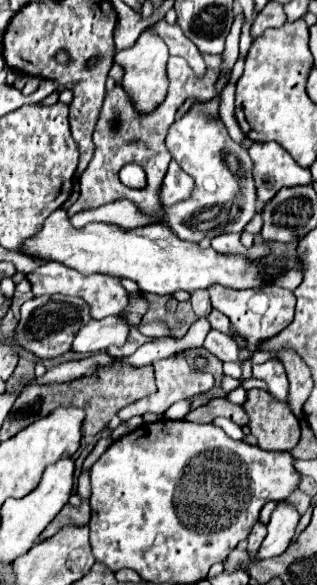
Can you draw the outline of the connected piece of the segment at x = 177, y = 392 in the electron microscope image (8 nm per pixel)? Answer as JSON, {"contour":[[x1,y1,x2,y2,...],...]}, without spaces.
{"contour":[[170,356,170,358,162,358,162,360,156,360,152,362,154,366,154,372,156,372,156,392,138,400,136,404,132,406,126,406,118,412,118,418,120,420,130,420,132,416,142,416,146,412,154,412,154,414,164,414,174,402,178,400,188,400,192,396,198,396,198,394,204,394,208,390,212,390,214,386,214,376,210,372,204,372,204,370,198,370,194,366,188,364,186,358,180,358,180,356]]}

